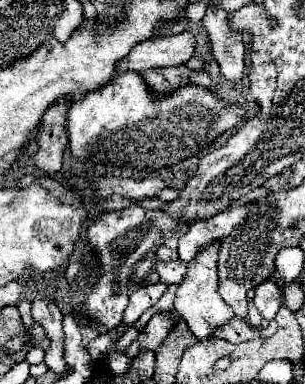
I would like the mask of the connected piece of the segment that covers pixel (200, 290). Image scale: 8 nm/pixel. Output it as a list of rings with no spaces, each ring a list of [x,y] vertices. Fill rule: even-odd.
[[[213,241],[205,249],[197,251],[197,255],[187,263],[187,275],[179,283],[177,293],[175,293],[175,311],[187,321],[191,331],[197,335],[197,339],[207,339],[213,335],[213,331],[221,325],[225,325],[233,315],[231,307],[225,305],[225,301],[219,297],[217,287],[217,253],[219,253],[219,241]]]

